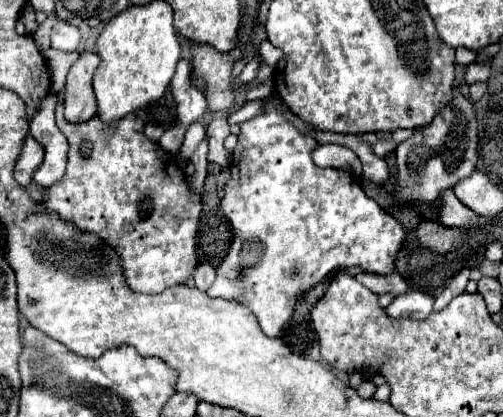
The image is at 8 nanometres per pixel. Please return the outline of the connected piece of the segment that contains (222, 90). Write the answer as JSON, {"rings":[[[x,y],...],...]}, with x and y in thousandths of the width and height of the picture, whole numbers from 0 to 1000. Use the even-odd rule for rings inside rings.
{"rings":[[[392,106],[384,139],[380,187],[408,187],[412,206],[404,211],[419,264],[451,264],[467,245],[467,216],[459,211],[459,168],[463,149],[479,139],[479,115],[455,129],[431,129],[419,110]]]}

